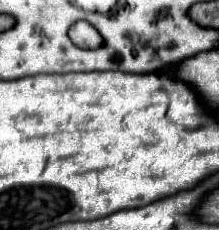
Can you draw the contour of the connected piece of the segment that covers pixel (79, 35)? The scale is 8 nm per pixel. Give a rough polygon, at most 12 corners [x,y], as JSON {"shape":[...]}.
{"shape":[[78,21],[70,29],[70,39],[82,49],[96,49],[102,37],[90,23]]}

